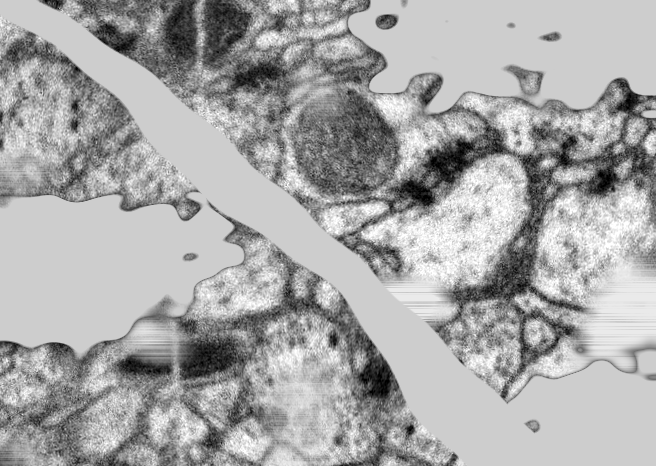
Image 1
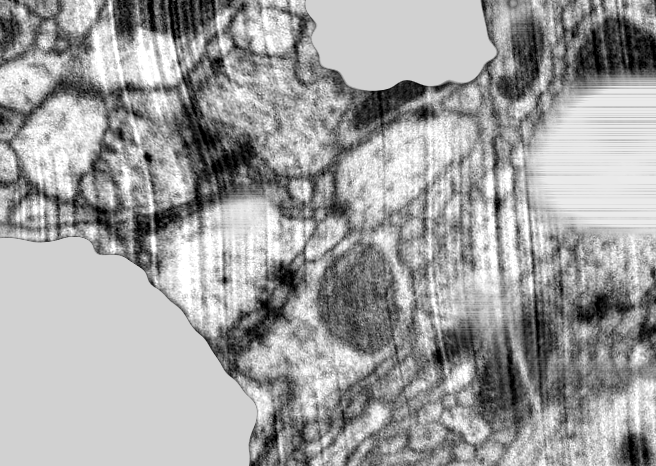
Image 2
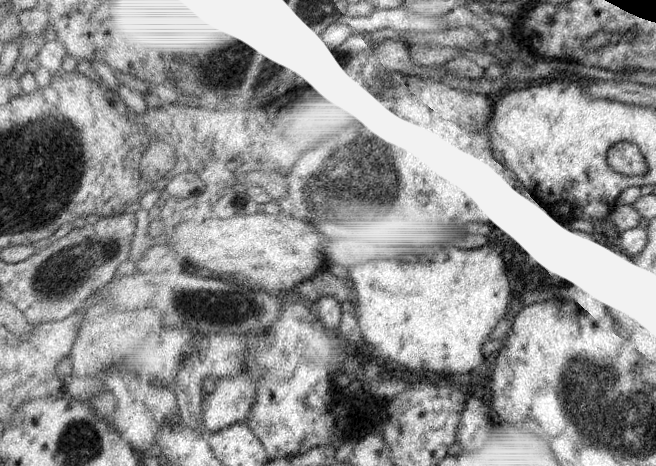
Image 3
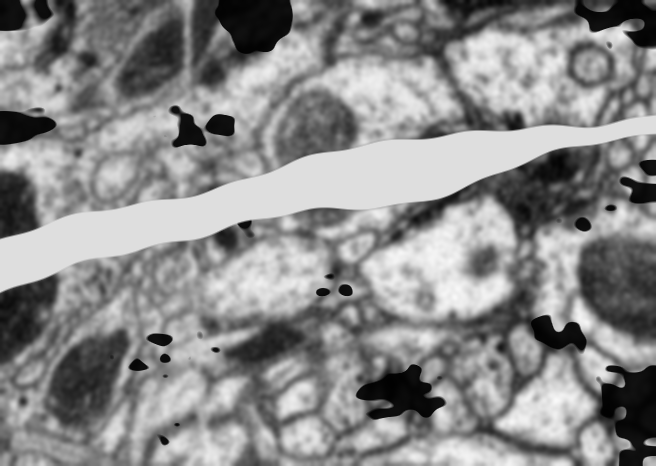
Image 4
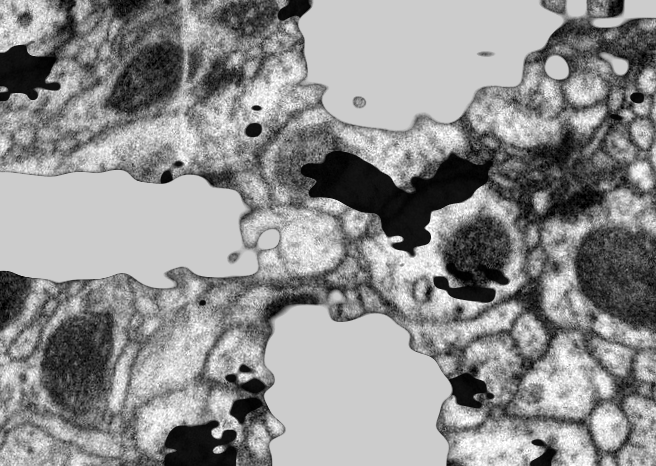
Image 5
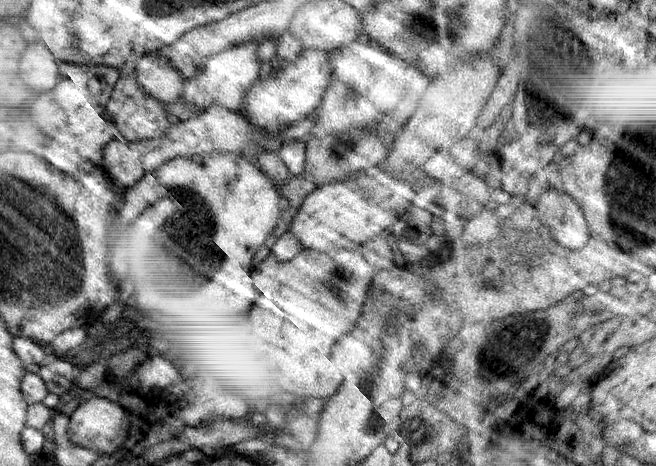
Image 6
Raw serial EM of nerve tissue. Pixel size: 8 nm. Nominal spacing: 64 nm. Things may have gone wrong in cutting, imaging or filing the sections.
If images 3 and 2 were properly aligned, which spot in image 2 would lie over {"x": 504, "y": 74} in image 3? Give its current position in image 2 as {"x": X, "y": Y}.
{"x": 285, "y": 451}

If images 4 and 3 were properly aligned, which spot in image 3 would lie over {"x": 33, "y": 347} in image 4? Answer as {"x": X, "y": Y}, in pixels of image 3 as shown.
{"x": 34, "y": 234}

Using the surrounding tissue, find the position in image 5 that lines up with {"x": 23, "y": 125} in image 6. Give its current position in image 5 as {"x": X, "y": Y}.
{"x": 628, "y": 371}

